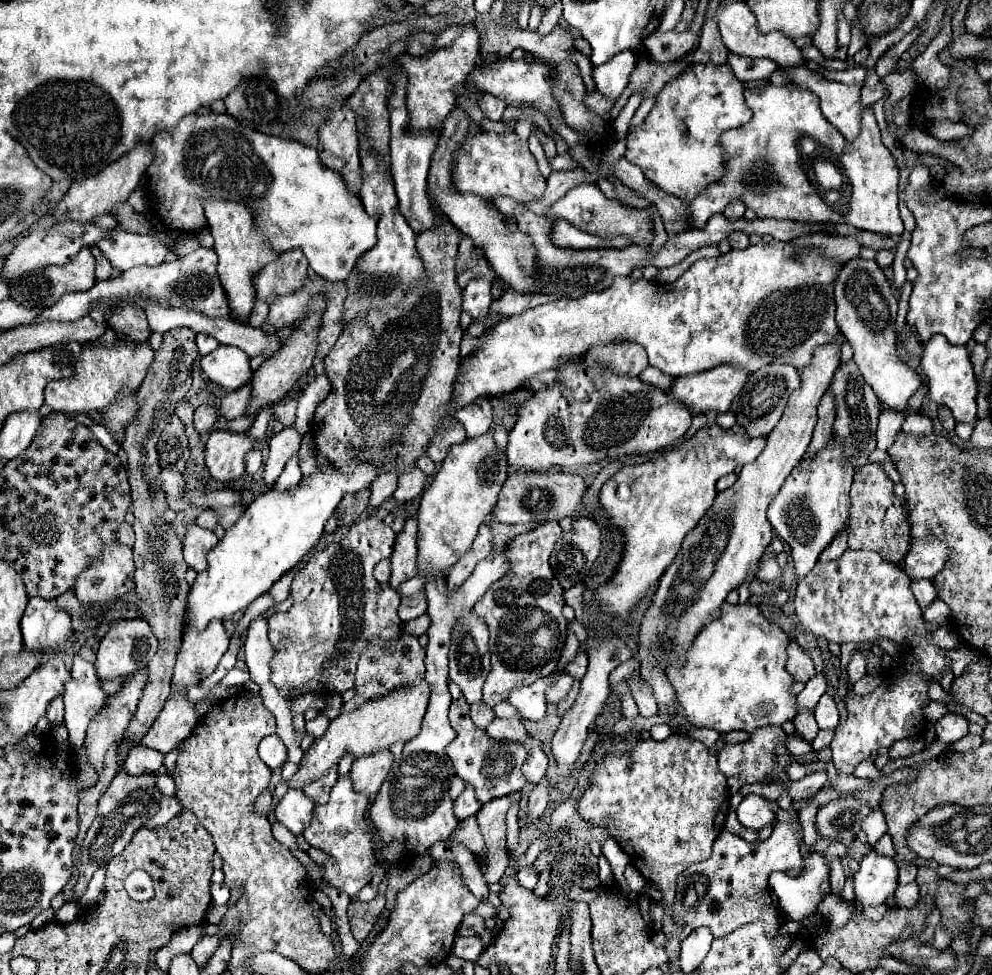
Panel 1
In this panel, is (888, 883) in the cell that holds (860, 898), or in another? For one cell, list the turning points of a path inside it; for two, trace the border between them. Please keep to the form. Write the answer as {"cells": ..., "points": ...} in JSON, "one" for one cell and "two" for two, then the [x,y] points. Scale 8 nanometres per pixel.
{"cells":"one","points":[[874,886]]}

